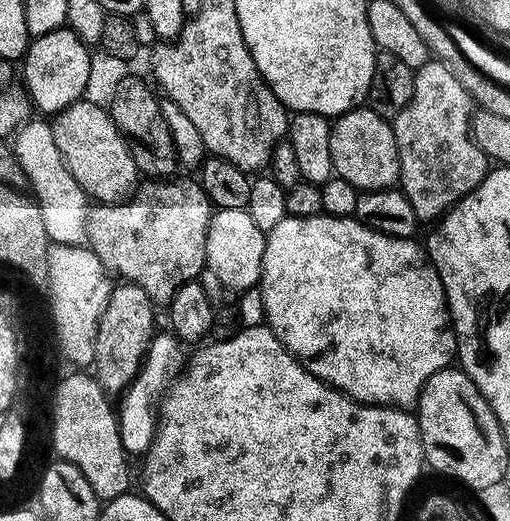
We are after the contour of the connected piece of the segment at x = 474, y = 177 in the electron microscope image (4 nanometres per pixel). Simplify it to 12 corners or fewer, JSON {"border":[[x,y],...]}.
{"border":[[436,58],[392,117],[399,187],[436,222],[491,167]]}

